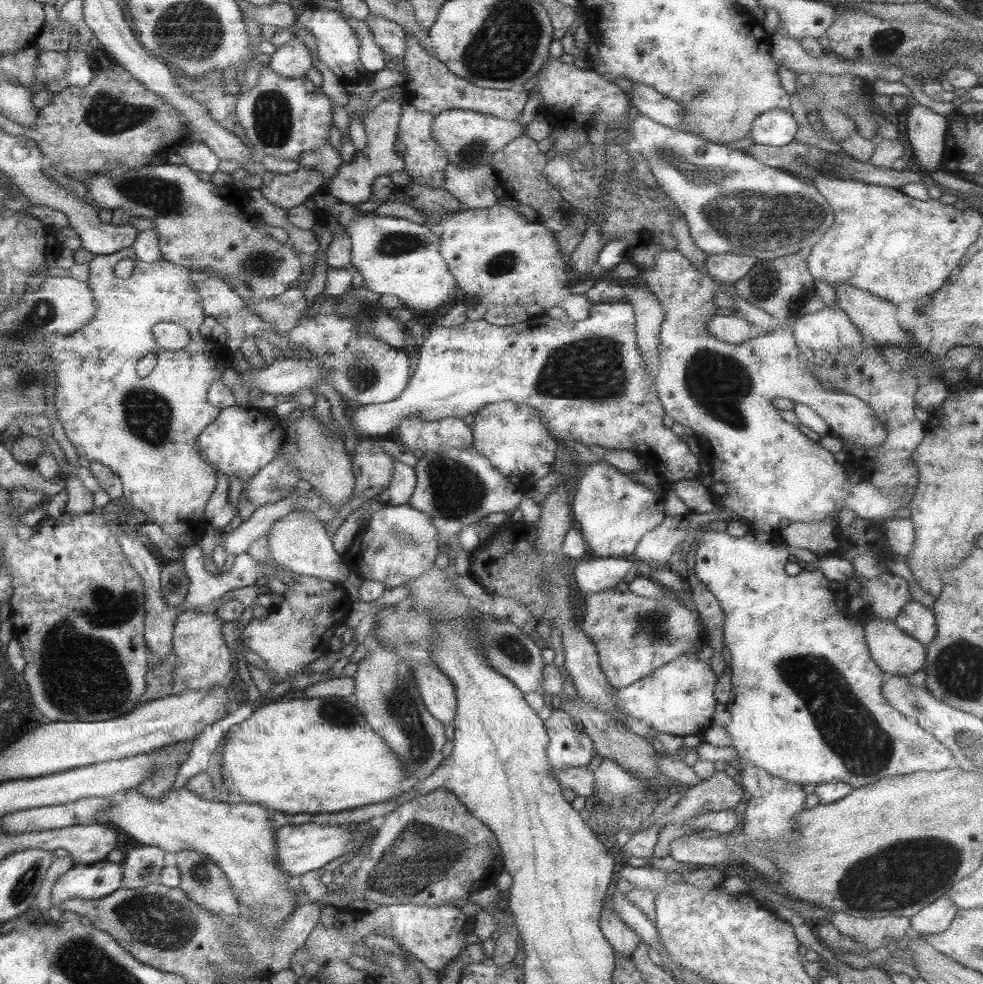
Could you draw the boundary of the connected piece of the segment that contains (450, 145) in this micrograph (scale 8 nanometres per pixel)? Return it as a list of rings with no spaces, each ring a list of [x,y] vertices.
[[[464,109],[443,110],[432,122],[432,137],[446,151],[449,164],[459,168],[490,166],[495,152],[512,143],[523,131],[524,128],[516,120],[510,121]]]

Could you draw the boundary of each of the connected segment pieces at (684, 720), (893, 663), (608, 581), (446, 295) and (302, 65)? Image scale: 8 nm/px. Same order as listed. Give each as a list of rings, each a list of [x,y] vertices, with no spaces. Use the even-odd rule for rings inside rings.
[[[684,654],[627,688],[616,689],[614,699],[624,714],[646,722],[662,734],[696,736],[712,723],[712,713],[717,704],[714,691],[718,680],[710,662],[702,662],[696,654]]]
[[[872,620],[864,626],[870,657],[888,676],[912,676],[926,664],[926,648],[912,636],[905,634],[895,621]]]
[[[591,558],[580,560],[574,566],[574,580],[576,586],[586,592],[602,592],[615,588],[618,582],[630,572],[637,568],[638,563],[630,558]]]
[[[322,188],[314,194],[314,201],[319,211],[325,215],[333,216],[338,224],[342,225],[351,240],[351,267],[358,272],[363,279],[363,286],[366,289],[383,294],[398,296],[401,303],[406,303],[408,309],[412,310],[433,310],[444,306],[458,292],[456,280],[450,273],[449,267],[440,254],[440,234],[432,232],[432,229],[404,220],[404,218],[375,216],[362,212],[348,204],[338,201],[335,197],[324,194]]]
[[[292,38],[285,45],[271,52],[270,68],[282,78],[304,78],[314,65],[304,42]]]

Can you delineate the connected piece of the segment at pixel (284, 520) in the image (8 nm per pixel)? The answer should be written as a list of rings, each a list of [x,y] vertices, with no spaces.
[[[292,511],[270,525],[268,529],[268,552],[270,552],[270,558],[276,560],[277,564],[296,574],[330,581],[338,585],[348,579],[351,568],[334,550],[330,538],[331,536],[326,533],[326,527],[322,525],[322,521],[316,519],[316,515]]]

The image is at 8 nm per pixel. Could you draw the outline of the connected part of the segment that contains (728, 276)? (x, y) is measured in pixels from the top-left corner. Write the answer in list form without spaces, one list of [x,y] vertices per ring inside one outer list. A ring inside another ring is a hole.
[[[734,253],[708,255],[705,260],[708,276],[722,286],[732,286],[743,278],[756,262],[758,262],[756,257]]]

